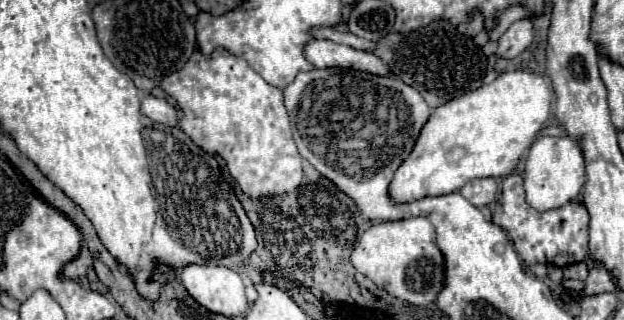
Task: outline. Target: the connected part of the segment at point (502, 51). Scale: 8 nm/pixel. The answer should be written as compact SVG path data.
M520 19L500 37L496 55L502 59L514 59L534 41L534 25L530 19Z

